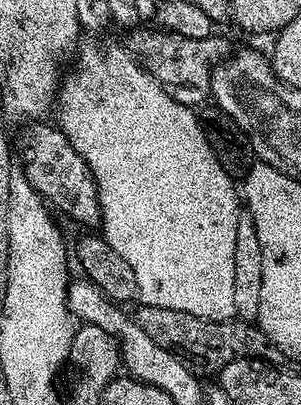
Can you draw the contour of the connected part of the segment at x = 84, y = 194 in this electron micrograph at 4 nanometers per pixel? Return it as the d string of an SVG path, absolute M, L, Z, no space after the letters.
M41 120L34 121L21 134L21 162L25 165L23 177L45 199L54 211L62 210L73 222L82 222L85 228L98 225L101 217L97 182L89 171L89 165L75 152L75 148L65 138L65 133L56 125L44 126Z

